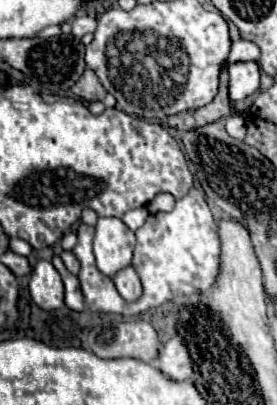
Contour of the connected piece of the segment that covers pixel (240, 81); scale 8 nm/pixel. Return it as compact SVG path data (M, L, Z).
M238 61L238 65L228 65L230 71L230 99L242 101L260 87L260 67L256 61Z

